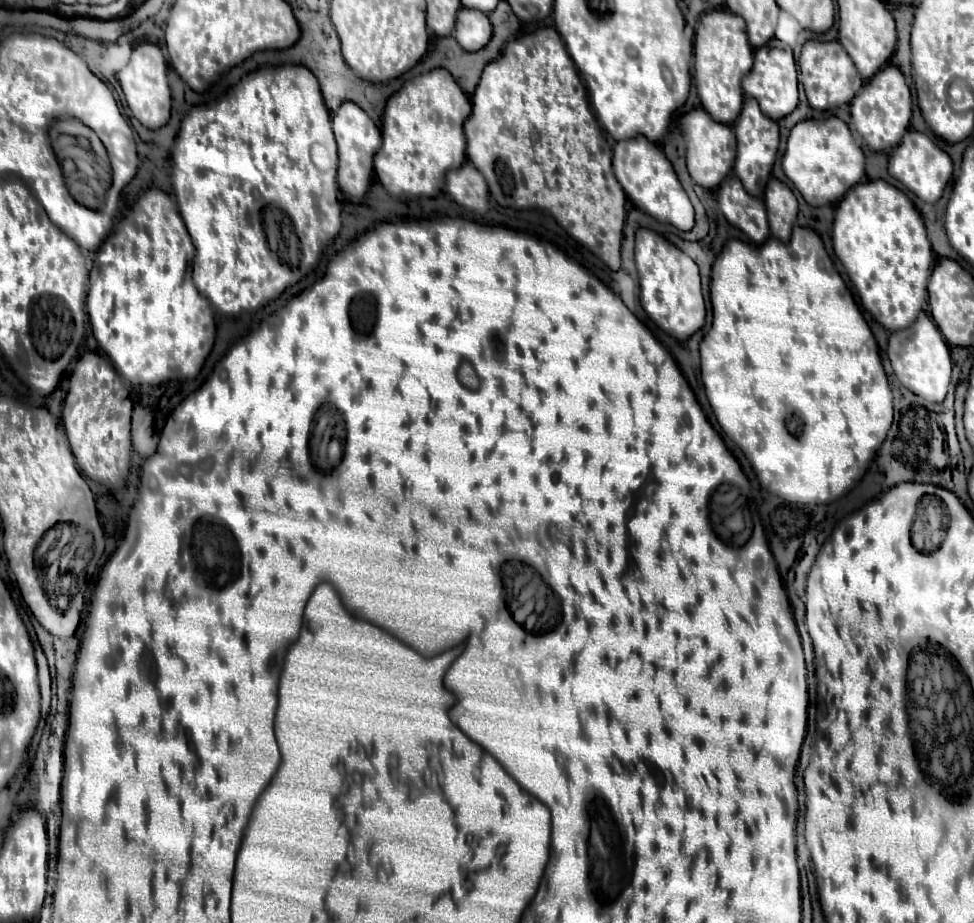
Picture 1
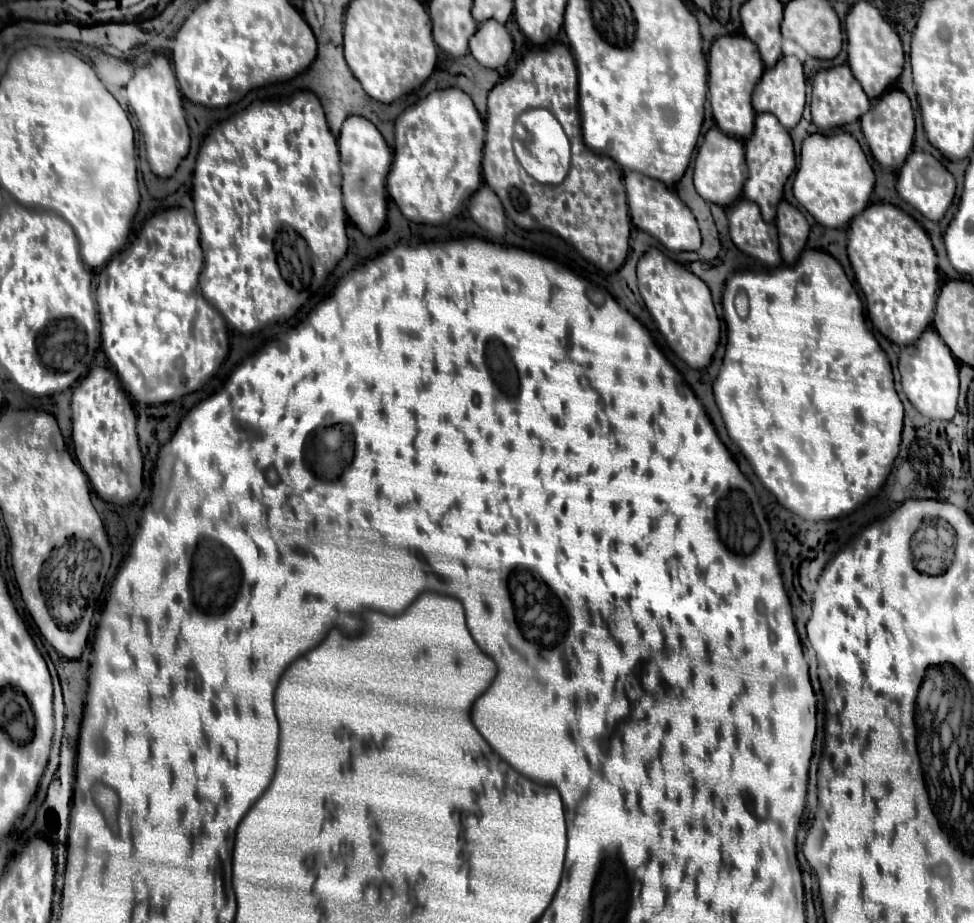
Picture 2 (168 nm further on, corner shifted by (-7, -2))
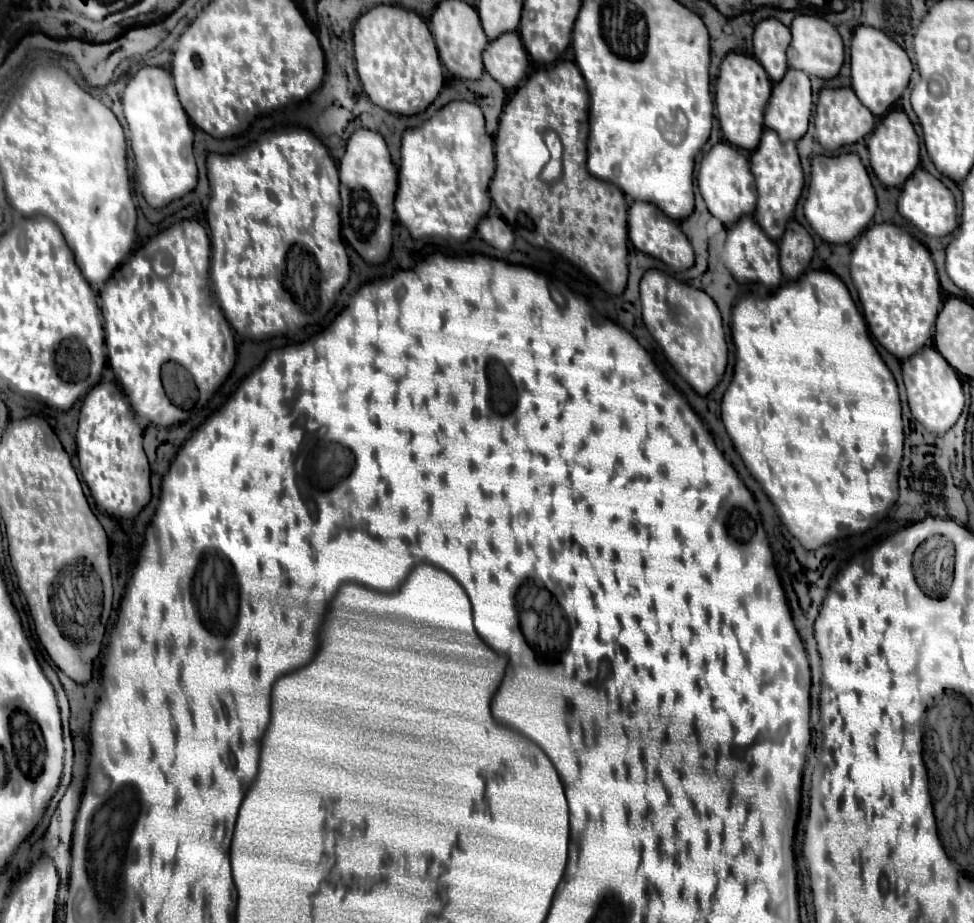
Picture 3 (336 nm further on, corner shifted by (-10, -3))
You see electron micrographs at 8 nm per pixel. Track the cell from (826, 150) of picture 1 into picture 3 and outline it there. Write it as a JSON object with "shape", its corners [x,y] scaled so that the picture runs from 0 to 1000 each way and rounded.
{"shape":[[[870,165],[861,169],[847,169],[847,167],[833,169],[831,208],[824,228],[837,254],[841,254],[849,262],[870,264],[894,243],[898,225],[900,225],[898,206],[880,165]]]}

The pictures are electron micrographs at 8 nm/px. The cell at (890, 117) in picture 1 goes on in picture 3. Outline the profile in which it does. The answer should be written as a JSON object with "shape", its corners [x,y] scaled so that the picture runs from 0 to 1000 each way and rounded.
{"shape":[[[915,119],[905,128],[905,132],[898,134],[890,152],[890,160],[892,160],[894,182],[909,202],[925,204],[931,191],[935,191],[935,186],[944,180],[944,152],[933,126],[927,119]]]}

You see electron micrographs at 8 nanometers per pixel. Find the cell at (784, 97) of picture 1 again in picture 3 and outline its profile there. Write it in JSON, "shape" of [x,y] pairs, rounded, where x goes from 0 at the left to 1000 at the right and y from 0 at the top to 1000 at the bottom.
{"shape":[[[810,74],[804,82],[804,87],[794,91],[794,100],[792,106],[785,115],[785,137],[796,141],[800,145],[802,152],[814,152],[818,154],[831,137],[831,126],[833,126],[833,89],[831,82],[824,76],[818,74]]]}

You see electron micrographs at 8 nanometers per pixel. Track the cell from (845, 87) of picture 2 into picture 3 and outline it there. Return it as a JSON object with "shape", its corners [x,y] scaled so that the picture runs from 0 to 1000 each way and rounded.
{"shape":[[[843,95],[841,108],[837,115],[837,147],[845,160],[859,163],[868,156],[876,156],[888,150],[898,137],[898,126],[892,121],[890,115],[878,104],[874,95]]]}

